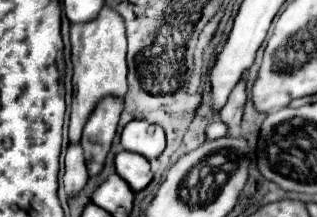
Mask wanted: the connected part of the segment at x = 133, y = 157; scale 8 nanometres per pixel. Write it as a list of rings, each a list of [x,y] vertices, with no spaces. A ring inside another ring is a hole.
[[[120,152],[120,154],[116,154],[114,168],[130,184],[130,188],[134,192],[140,192],[152,180],[150,162],[146,158],[142,158],[140,154],[134,154],[134,152]]]

